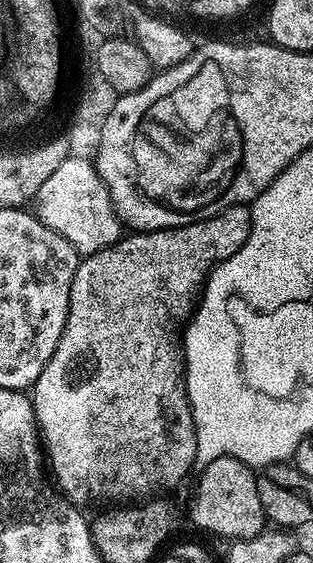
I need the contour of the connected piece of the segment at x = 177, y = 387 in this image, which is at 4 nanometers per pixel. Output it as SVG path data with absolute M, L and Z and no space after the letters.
M232 209L227 212L226 217L215 215L190 225L166 227L163 231L128 233L132 235L125 234L118 242L111 243L106 249L81 258L80 265L74 273L74 281L70 285L70 309L66 317L66 325L62 329L62 337L50 361L46 361L38 381L30 388L32 408L36 414L36 430L40 437L43 454L46 456L47 466L50 468L51 478L60 494L69 503L81 509L88 509L91 503L132 505L137 501L148 501L144 499L152 499L155 495L164 495L167 491L174 490L191 473L192 467L197 466L196 422L192 416L192 404L188 401L188 389L184 381L182 351L177 340L175 343L168 333L168 326L171 325L175 315L193 310L194 300L208 276L212 274L212 268L234 257L234 253L238 253L238 249L246 245L250 223L246 215L244 220L242 212L243 210L240 209Z

